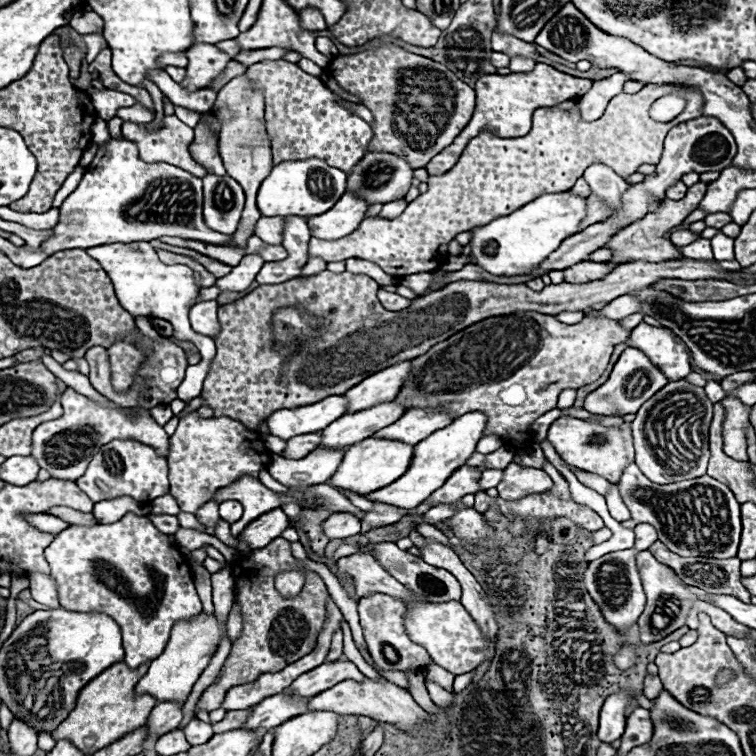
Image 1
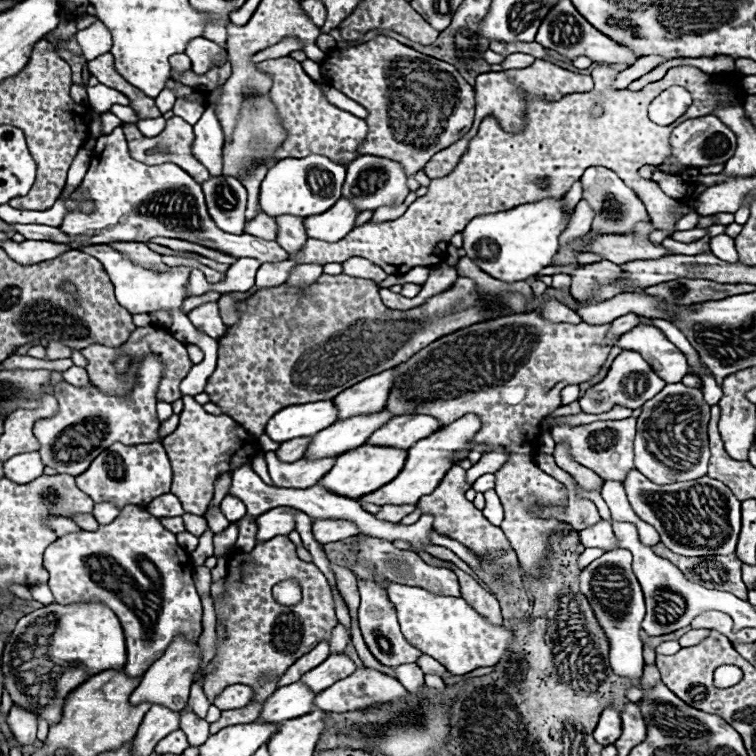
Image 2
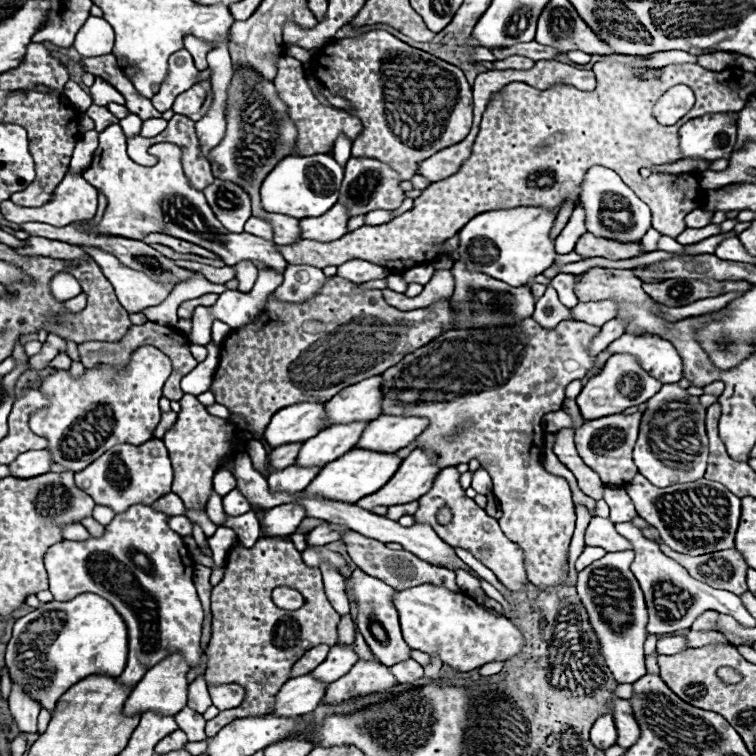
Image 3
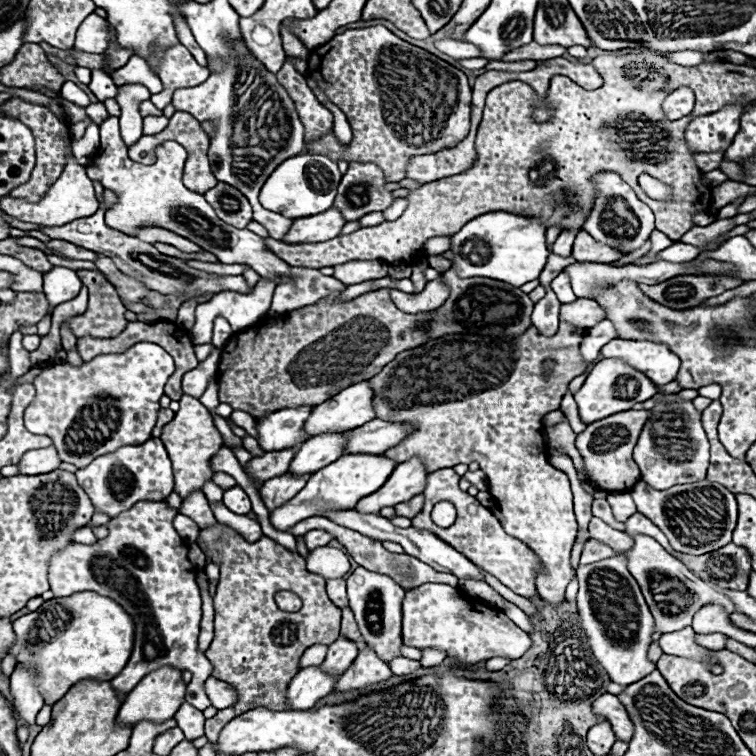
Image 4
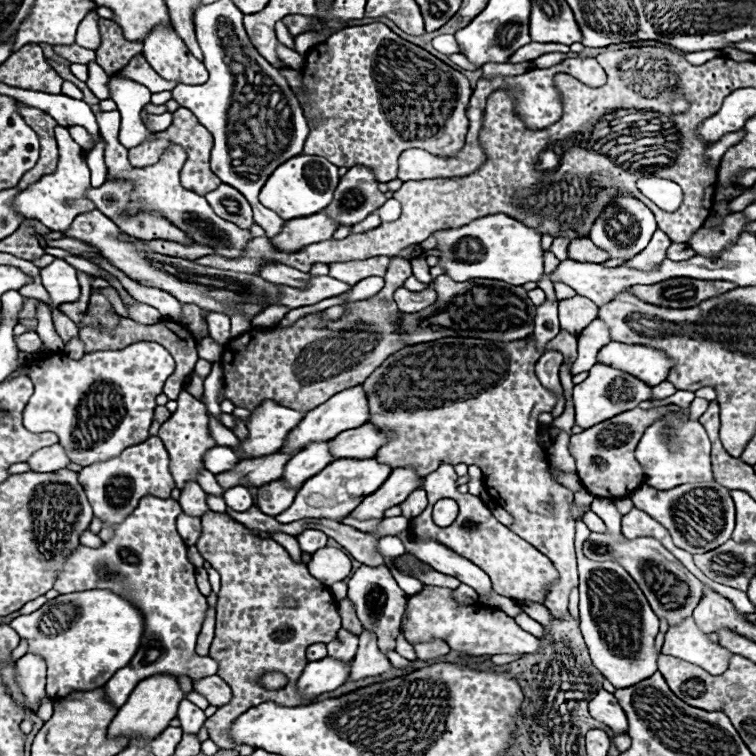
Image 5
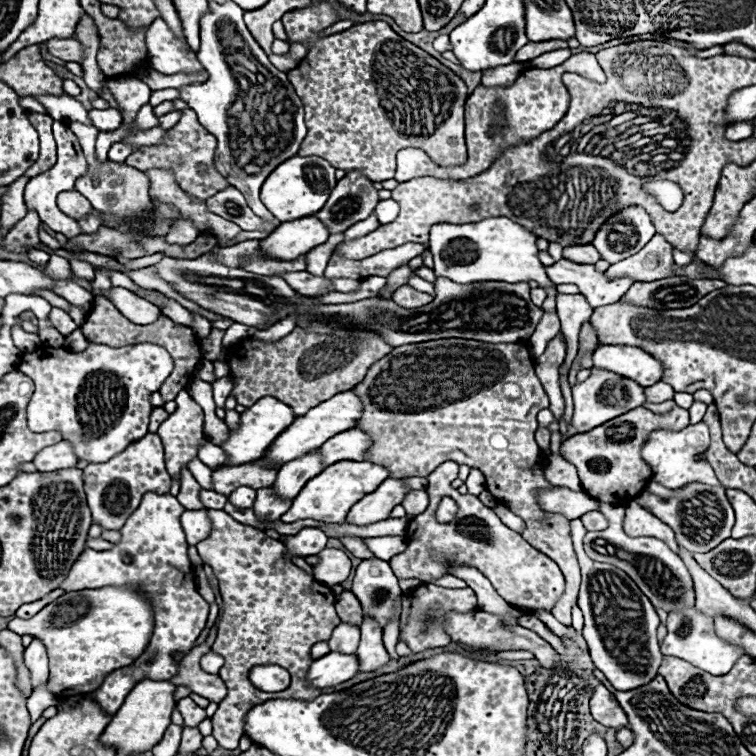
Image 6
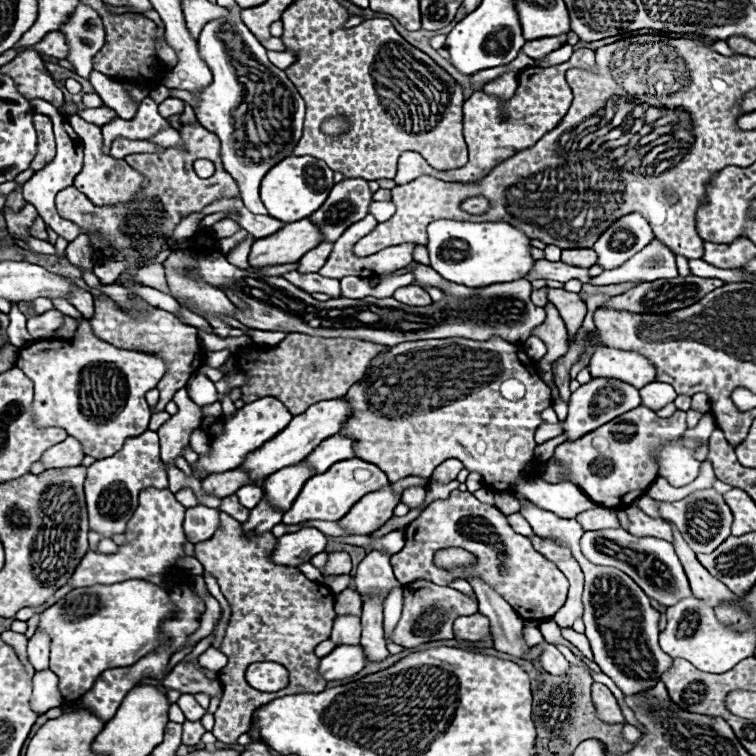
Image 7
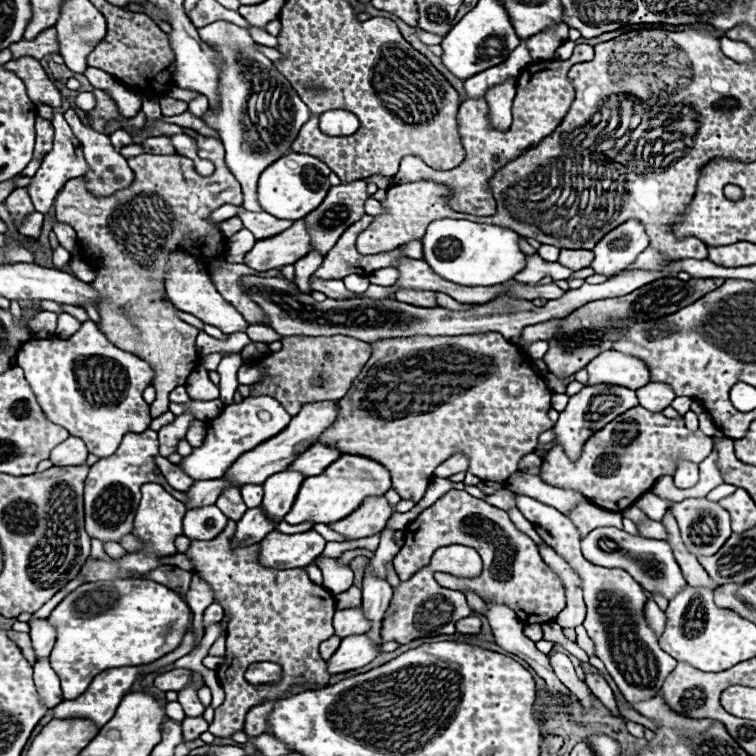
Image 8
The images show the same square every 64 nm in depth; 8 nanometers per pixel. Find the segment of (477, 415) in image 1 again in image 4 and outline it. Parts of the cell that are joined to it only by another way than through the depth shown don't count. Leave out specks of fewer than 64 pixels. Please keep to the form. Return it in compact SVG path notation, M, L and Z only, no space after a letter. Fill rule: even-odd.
M410 458L396 466L394 474L386 480L386 486L376 490L374 494L362 498L356 506L362 514L378 514L384 506L396 506L402 502L408 502L410 498L418 496L426 488L428 472L422 466L420 458ZM416 476L416 480L414 480Z

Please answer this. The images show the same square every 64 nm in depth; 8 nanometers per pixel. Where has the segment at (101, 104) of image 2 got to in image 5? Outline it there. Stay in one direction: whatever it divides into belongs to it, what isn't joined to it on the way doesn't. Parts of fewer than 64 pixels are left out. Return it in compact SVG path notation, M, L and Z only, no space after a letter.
M88 64L88 68L90 68L90 78L88 78L88 88L100 98L100 100L106 100L106 98L110 98L110 88L108 88L108 84L110 84L110 76L98 66L98 64Z

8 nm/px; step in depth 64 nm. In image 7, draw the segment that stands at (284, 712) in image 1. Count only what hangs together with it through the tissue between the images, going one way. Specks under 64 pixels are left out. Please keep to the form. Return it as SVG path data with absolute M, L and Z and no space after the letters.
M360 644L358 646L338 646L328 656L320 658L318 674L322 674L326 682L344 680L344 678L358 674L364 666L366 666L366 656Z

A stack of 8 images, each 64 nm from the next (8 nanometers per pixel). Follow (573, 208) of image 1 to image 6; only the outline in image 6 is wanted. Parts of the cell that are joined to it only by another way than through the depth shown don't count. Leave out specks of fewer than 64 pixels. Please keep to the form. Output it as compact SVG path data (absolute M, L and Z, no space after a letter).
M506 216L484 218L472 224L436 224L430 230L430 240L436 276L446 276L458 284L486 280L516 284L536 280L540 286L554 286L538 260L538 236Z

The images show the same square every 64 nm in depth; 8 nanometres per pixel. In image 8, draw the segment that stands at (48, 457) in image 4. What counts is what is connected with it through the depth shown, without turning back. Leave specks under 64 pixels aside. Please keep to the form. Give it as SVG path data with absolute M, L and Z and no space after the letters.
M70 436L50 452L50 462L52 466L74 466L84 464L86 456L88 456L86 444L80 438Z

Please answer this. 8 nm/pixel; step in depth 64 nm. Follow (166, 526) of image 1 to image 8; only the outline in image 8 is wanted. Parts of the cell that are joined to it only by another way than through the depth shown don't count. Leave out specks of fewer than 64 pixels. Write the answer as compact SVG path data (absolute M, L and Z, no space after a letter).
M216 506L188 510L184 516L184 536L190 540L212 540L224 530L226 520Z

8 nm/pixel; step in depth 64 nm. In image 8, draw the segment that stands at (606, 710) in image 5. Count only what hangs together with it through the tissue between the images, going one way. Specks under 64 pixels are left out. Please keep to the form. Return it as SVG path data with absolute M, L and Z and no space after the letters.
M586 672L586 684L588 684L588 688L592 690L592 694L600 700L600 704L602 704L612 716L620 716L618 704L616 704L616 700L614 700L614 694L612 694L610 686L608 686L602 678Z

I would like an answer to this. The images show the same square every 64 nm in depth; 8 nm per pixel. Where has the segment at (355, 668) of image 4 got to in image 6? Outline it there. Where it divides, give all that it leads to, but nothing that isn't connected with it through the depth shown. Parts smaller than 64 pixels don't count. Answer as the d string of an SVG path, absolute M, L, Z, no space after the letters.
M364 618L360 630L362 630L362 640L360 640L360 646L356 650L358 672L374 672L374 670L386 666L390 662L390 656L384 650L380 626L374 620Z

